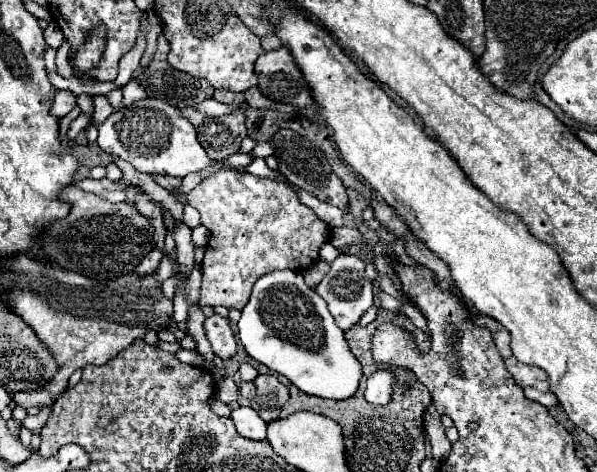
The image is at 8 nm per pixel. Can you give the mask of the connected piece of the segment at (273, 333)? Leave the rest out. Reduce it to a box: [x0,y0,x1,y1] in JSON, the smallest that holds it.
[238,271,360,401]

